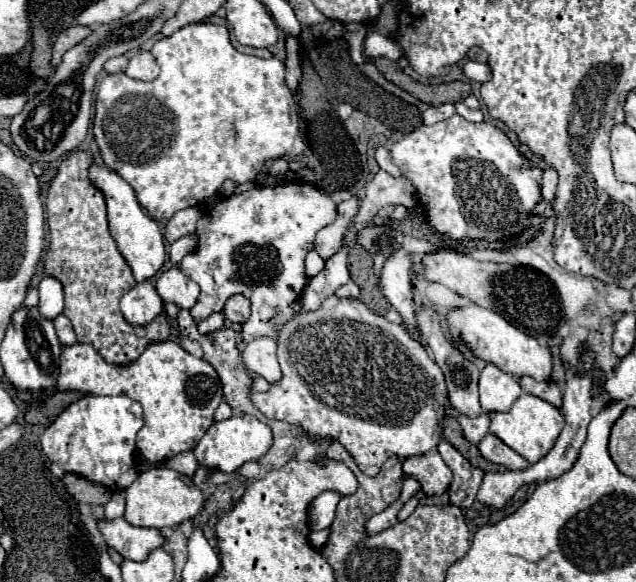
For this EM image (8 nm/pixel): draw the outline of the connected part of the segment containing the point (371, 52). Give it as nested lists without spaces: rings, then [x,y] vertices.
[[[371,33],[365,39],[365,57],[369,57],[369,59],[387,57],[391,61],[397,61],[401,57],[401,51],[397,49],[397,43],[391,37],[385,37],[385,35],[379,35],[379,33]]]

